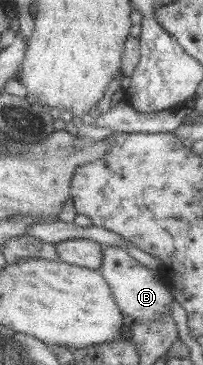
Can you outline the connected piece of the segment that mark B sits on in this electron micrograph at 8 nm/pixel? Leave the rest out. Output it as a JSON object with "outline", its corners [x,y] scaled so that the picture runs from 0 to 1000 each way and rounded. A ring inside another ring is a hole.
{"outline":[[[517,674],[502,679],[502,723],[488,740],[606,868],[635,885],[734,888],[837,863],[842,825],[857,819],[842,792],[803,773],[773,737],[700,729],[586,674]]]}

